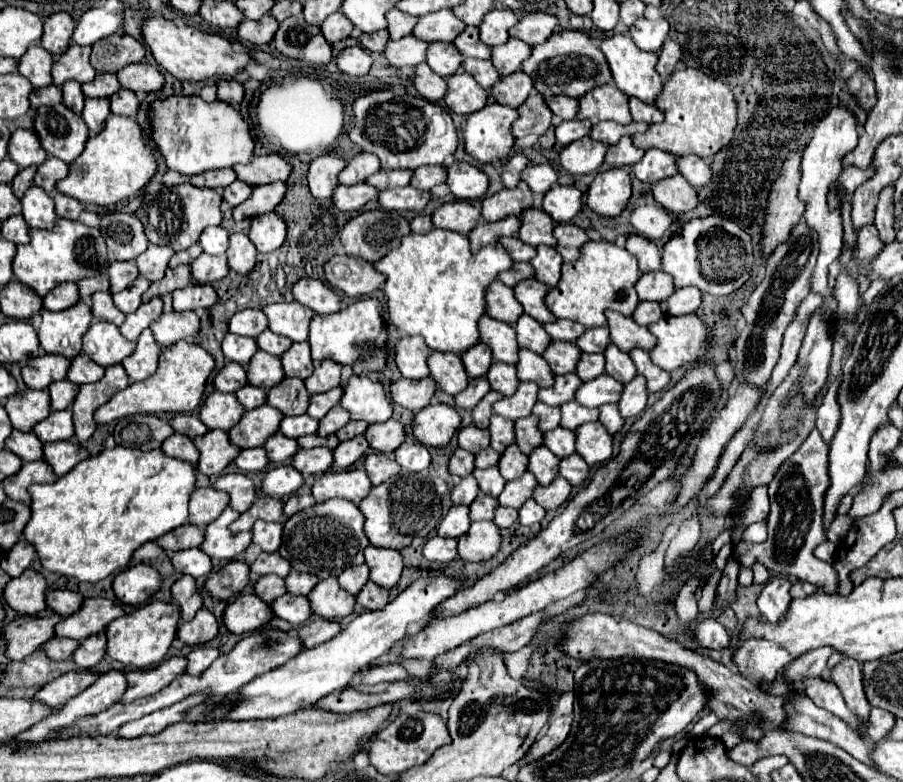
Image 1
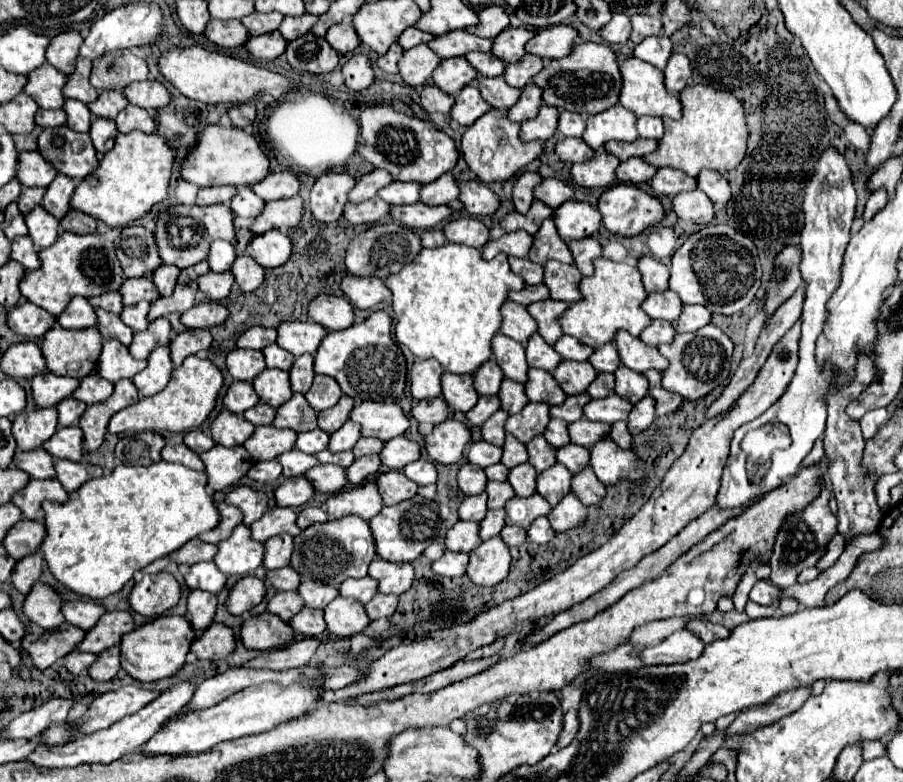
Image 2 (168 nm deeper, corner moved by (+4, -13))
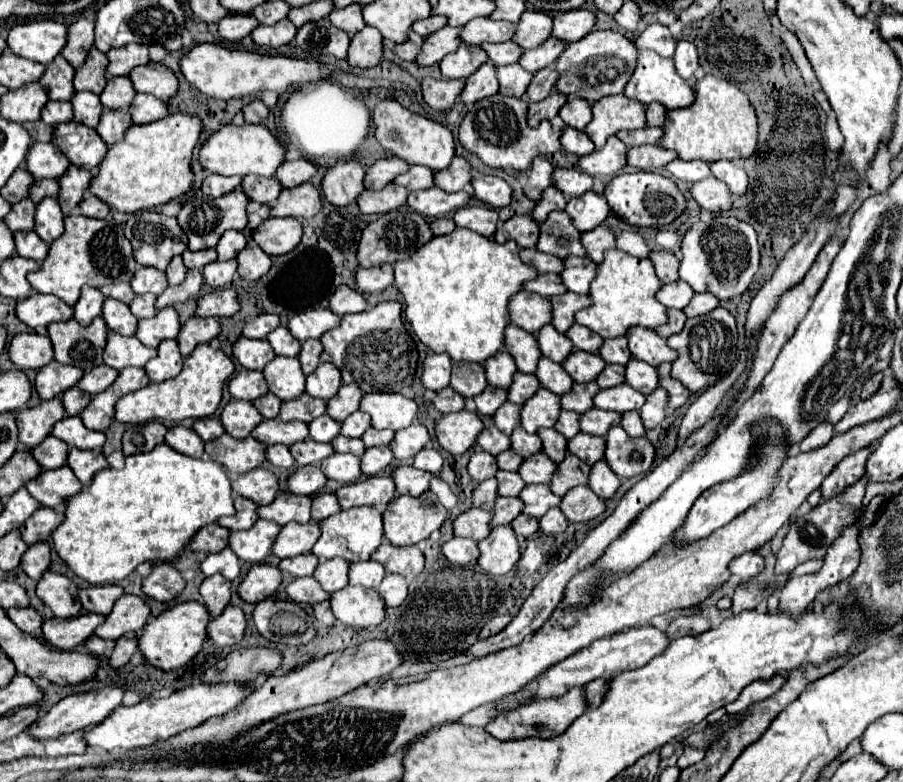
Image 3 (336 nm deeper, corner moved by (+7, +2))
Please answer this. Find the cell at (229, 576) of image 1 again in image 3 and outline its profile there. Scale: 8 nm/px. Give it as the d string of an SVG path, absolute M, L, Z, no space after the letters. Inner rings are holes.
M255 564L249 568L247 576L239 584L237 594L241 596L241 600L257 604L257 602L269 598L273 592L277 592L281 582L283 582L283 576L275 566Z

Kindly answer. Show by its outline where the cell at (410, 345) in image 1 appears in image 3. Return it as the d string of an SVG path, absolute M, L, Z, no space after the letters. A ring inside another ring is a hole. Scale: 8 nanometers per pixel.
M429 352L425 356L421 382L427 390L441 390L449 386L449 374L451 374L451 358L447 354Z

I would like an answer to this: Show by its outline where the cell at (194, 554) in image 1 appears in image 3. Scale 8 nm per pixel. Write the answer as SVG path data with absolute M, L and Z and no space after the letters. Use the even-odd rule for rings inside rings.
M221 550L217 554L207 554L201 564L199 564L201 572L205 576L213 576L213 574L221 574L227 580L235 580L239 576L239 558L229 550Z

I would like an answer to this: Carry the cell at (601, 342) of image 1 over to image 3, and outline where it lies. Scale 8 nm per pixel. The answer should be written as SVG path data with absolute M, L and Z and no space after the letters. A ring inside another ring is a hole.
M625 336L605 340L601 350L599 350L599 354L607 364L623 364L625 366L627 360L631 358L631 352L627 348L627 338Z

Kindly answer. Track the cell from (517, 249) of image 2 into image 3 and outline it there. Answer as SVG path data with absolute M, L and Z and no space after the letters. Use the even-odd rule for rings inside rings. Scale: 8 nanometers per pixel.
M513 216L499 226L493 240L497 244L505 244L507 240L515 240L519 248L535 248L539 238L539 224L531 216Z

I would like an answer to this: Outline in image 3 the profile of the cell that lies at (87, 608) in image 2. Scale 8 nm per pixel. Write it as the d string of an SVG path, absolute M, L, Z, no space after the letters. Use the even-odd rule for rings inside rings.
M113 584L113 586L91 586L87 590L79 590L77 598L87 612L103 614L107 616L115 604L117 598L123 596L123 588Z

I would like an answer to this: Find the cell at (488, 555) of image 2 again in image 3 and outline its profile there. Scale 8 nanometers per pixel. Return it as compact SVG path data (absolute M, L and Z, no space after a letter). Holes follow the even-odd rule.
M511 526L505 528L491 528L491 534L477 542L479 546L479 560L477 564L493 576L507 574L519 560L519 542Z

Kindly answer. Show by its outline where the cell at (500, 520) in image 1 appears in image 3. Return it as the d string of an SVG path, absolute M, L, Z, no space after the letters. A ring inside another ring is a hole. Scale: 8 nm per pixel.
M521 514L521 516L517 516L517 520L513 520L511 528L515 530L515 534L517 534L517 536L525 536L525 538L527 538L527 536L531 536L533 532L537 532L537 530L539 530L539 524L537 524L537 520L535 520L535 518Z

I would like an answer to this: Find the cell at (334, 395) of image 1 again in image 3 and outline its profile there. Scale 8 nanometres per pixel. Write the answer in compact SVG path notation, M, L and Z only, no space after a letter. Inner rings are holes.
M343 384L339 388L339 392L327 402L327 414L337 420L343 422L349 414L353 414L359 408L359 400L361 400L361 390L355 384Z

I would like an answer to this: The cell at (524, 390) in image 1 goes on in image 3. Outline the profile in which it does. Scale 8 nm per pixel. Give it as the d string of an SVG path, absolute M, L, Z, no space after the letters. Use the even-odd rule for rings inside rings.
M539 388L523 406L521 406L521 426L535 434L539 428L551 428L557 422L561 404L559 396L547 388Z

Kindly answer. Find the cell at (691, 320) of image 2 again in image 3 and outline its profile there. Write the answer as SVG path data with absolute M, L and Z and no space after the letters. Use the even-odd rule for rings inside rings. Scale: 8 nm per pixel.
M703 292L703 294L695 294L683 312L687 318L693 318L693 316L701 316L701 314L711 312L713 308L717 308L717 304L719 304L719 300L713 294Z

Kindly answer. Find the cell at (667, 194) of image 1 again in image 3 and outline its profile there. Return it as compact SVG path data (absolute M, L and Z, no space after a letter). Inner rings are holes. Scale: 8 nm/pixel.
M713 176L691 184L689 192L697 200L697 204L707 212L719 214L719 212L725 212L725 210L731 208L729 188L723 182L719 182L717 178L713 178Z

